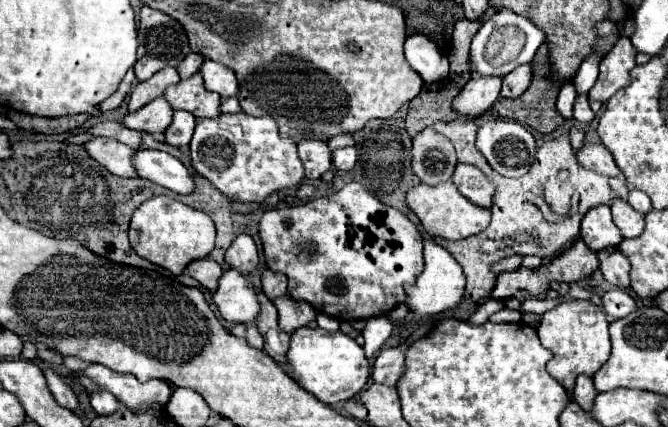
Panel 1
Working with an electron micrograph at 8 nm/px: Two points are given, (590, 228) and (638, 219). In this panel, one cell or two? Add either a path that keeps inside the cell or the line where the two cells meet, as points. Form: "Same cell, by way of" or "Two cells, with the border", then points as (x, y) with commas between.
Two cells, with the border (610, 205), (611, 215), (614, 224), (616, 224), (616, 226), (620, 229), (620, 232), (622, 233), (622, 236), (624, 236), (625, 239)

